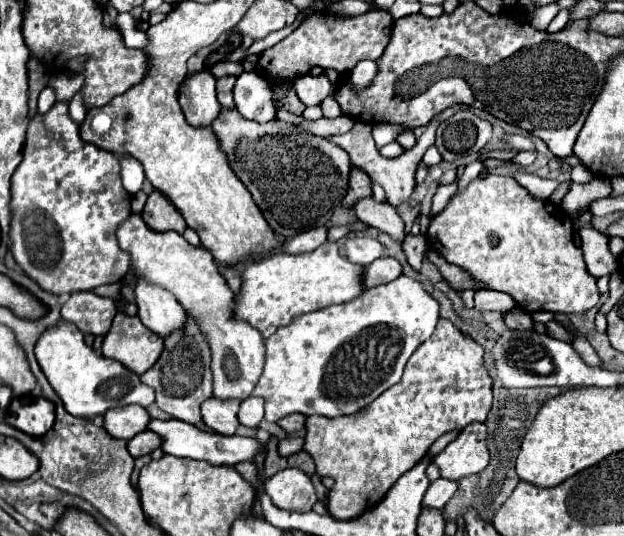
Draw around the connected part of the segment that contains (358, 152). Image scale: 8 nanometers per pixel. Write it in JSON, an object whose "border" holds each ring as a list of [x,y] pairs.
{"border":[[[357,121],[355,127],[353,127],[349,133],[329,137],[329,141],[335,143],[335,145],[339,145],[341,149],[345,149],[345,151],[349,153],[349,157],[351,157],[351,163],[353,163],[355,167],[363,169],[373,181],[377,181],[377,183],[385,189],[387,201],[389,201],[393,207],[397,207],[397,205],[403,203],[403,201],[413,193],[413,189],[415,189],[415,173],[417,173],[417,167],[419,167],[419,163],[421,163],[423,153],[435,143],[435,129],[437,129],[437,125],[435,125],[435,123],[429,123],[427,129],[425,129],[425,133],[419,137],[417,145],[415,145],[413,149],[409,149],[407,153],[403,153],[401,157],[397,157],[397,159],[387,159],[387,157],[383,157],[383,155],[379,153],[375,141],[371,139],[371,125],[369,125],[369,123],[363,123],[363,121]]]}

